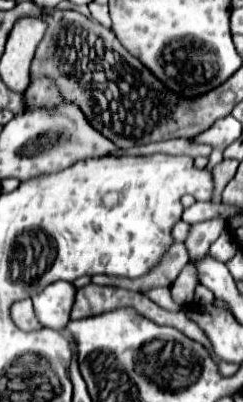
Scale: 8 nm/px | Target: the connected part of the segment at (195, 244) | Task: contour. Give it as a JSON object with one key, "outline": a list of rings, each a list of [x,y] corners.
{"outline":[[[209,219],[209,221],[203,221],[203,223],[191,225],[189,235],[185,239],[185,247],[187,247],[189,257],[199,259],[199,257],[207,255],[211,243],[221,235],[223,229],[225,229],[223,219]]]}

